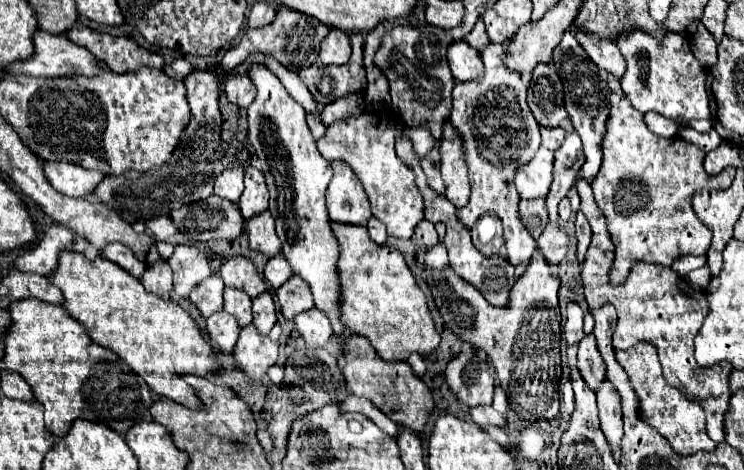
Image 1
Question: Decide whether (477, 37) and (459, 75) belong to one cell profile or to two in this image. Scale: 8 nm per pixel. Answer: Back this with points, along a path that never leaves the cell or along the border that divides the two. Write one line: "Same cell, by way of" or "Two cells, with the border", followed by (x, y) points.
Two cells, with the border (463, 39), (464, 41), (466, 41), (466, 43), (468, 43), (468, 45), (471, 45), (474, 49), (477, 49), (479, 52)

